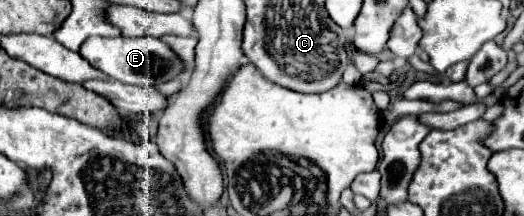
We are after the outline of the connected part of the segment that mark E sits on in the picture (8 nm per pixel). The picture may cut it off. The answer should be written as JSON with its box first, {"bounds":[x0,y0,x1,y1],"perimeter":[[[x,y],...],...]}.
{"bounds":[80,36,184,86],"perimeter":[[[142,36],[142,38],[88,38],[84,46],[80,48],[80,54],[92,62],[98,70],[104,70],[112,80],[124,82],[124,84],[136,84],[136,86],[158,86],[162,82],[168,82],[172,78],[178,78],[184,72],[184,62],[172,52],[168,44],[164,44],[160,38],[154,36]]]}

